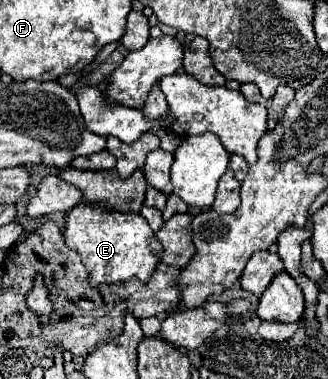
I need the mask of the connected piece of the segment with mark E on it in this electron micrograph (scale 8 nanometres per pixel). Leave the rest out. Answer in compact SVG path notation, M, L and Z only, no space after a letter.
M82 202L68 212L64 236L68 246L80 254L88 270L88 284L92 286L124 282L132 276L148 282L162 258L162 246L140 214L104 212L102 206L90 202Z

